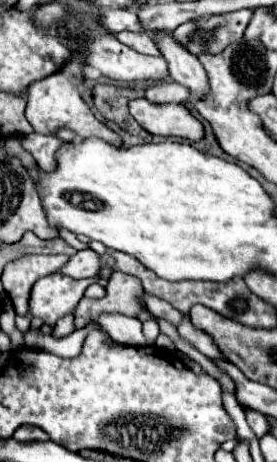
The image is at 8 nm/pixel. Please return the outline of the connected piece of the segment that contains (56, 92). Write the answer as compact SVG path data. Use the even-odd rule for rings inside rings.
M72 52L72 60L68 60L68 64L60 72L56 72L52 76L48 76L48 78L44 78L40 82L34 82L32 86L28 86L26 118L36 128L38 134L52 134L54 130L70 128L80 138L98 136L98 138L108 140L112 146L122 146L122 138L116 132L112 132L106 124L96 120L96 116L86 106L86 102L80 98L78 88L82 86L82 64L84 64L82 56L78 52Z

